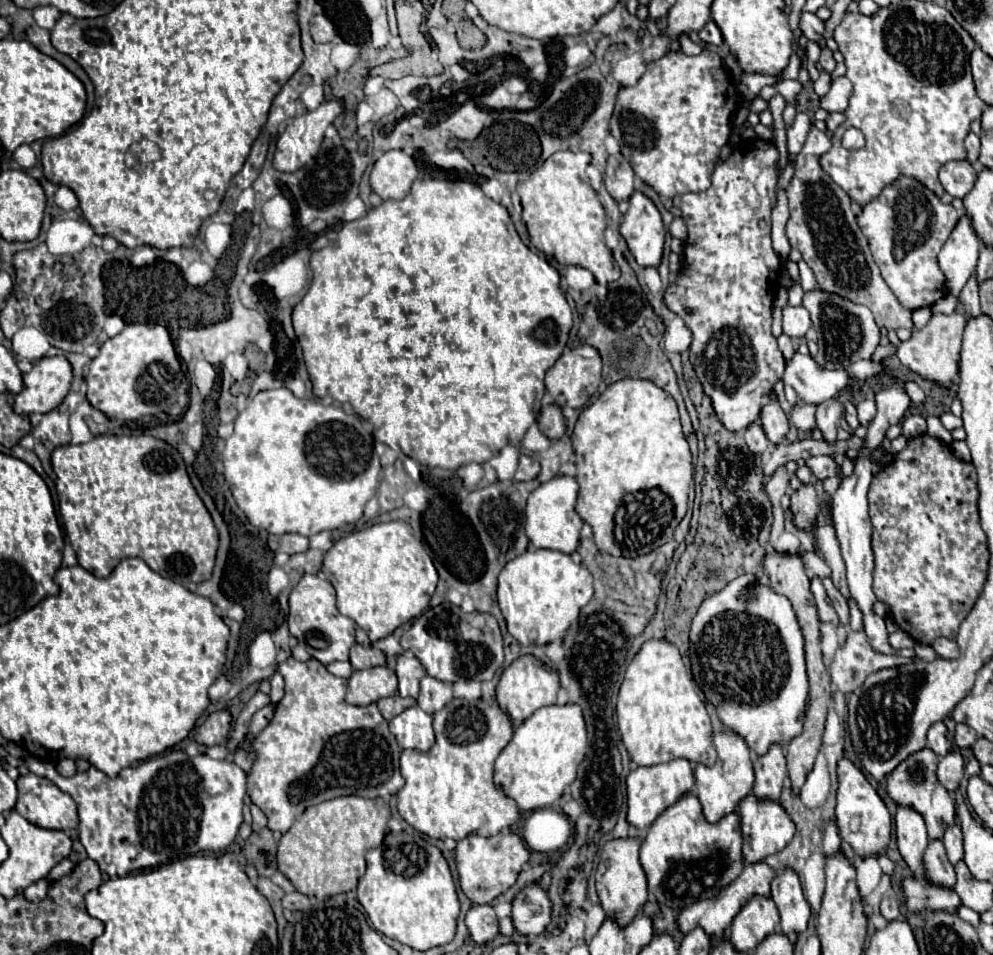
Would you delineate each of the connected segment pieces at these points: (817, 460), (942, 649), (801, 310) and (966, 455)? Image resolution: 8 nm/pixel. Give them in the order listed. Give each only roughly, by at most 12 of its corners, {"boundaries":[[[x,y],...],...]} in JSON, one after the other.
{"boundaries":[[[810,456],[806,466],[818,480],[836,476],[830,456]],[[936,638],[932,648],[940,658],[958,658],[958,644]],[[804,306],[784,308],[786,336],[804,338],[812,320]],[[953,441],[953,454],[960,460],[971,461],[965,441]]]}

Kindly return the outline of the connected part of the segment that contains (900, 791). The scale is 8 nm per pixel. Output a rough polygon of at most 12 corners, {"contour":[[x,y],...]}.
{"contour":[[924,748],[888,778],[896,804],[912,806],[928,838],[956,824],[956,806]]}

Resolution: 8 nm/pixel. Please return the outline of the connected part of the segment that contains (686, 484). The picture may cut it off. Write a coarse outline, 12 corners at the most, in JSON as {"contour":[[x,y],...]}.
{"contour":[[610,384],[572,434],[576,512],[618,556],[622,494],[662,486],[686,516],[694,474],[674,398]]}

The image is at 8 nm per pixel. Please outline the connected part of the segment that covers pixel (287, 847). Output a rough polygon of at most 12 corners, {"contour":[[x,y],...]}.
{"contour":[[342,796],[280,838],[278,868],[316,900],[350,892],[390,806]]}

